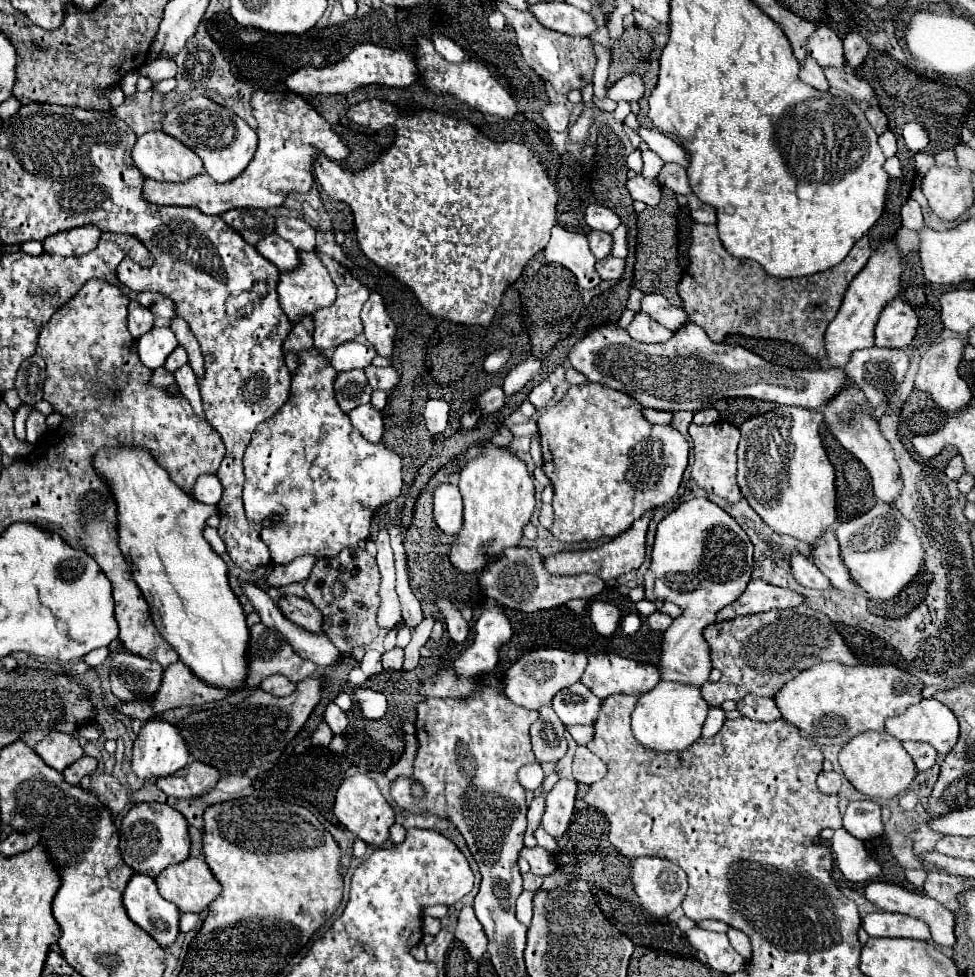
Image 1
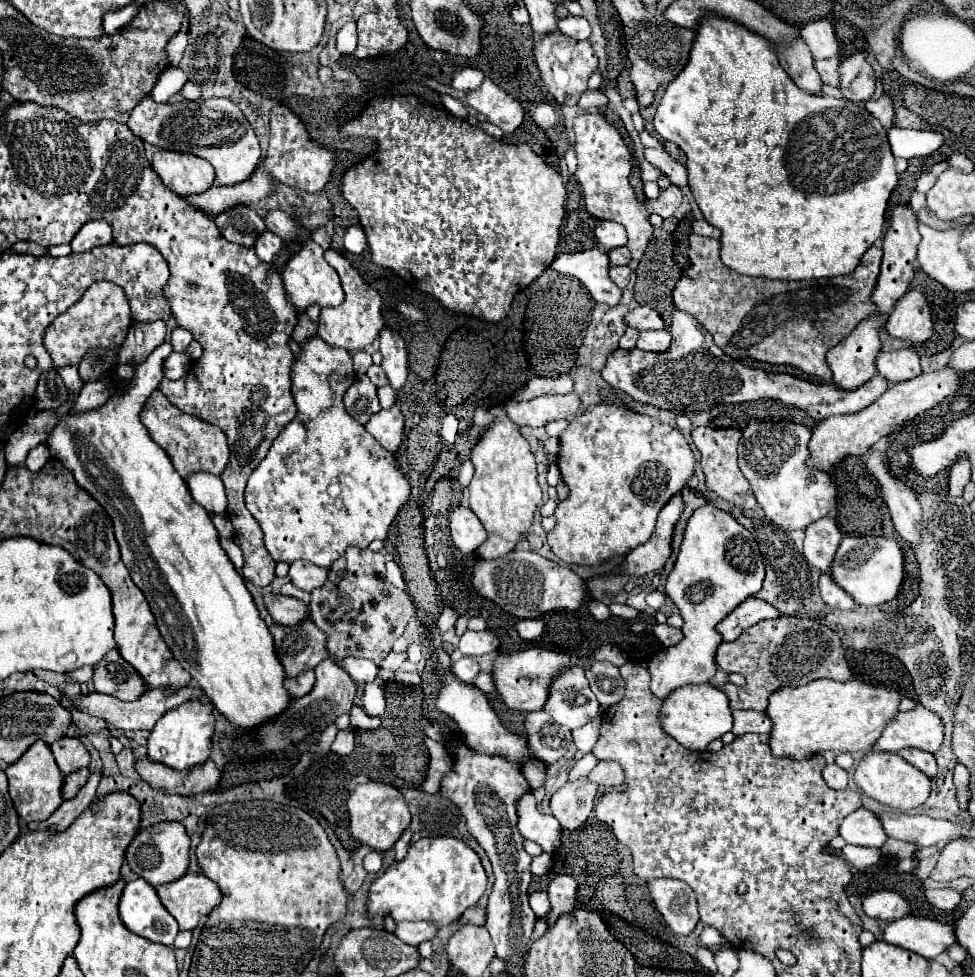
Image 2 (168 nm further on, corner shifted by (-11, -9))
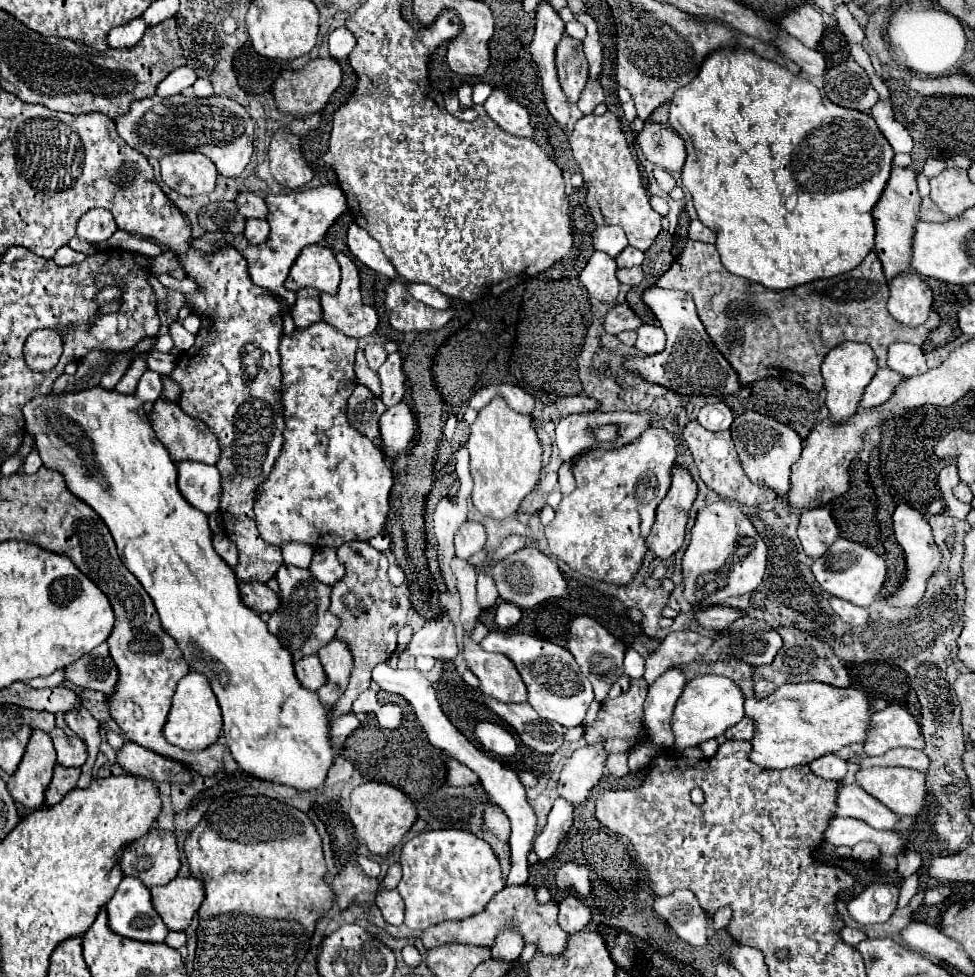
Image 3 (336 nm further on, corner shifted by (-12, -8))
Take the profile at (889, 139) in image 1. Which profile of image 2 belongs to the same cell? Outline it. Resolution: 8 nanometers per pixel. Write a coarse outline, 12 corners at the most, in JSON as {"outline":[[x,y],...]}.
{"outline":[[888,128],[894,158],[928,156],[944,142],[938,132]]}

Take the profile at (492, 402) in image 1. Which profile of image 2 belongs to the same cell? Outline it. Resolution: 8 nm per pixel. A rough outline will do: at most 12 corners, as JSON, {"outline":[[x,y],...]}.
{"outline":[[576,392],[508,402],[518,426],[540,428],[572,418],[580,408]]}

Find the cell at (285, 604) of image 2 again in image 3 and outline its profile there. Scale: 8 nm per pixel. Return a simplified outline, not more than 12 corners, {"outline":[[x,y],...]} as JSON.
{"outline":[[241,583],[243,601],[255,611],[275,613],[281,597],[267,585]]}

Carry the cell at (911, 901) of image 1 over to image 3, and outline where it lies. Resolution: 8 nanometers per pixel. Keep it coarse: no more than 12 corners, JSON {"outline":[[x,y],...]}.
{"outline":[[873,883],[849,901],[861,925],[885,923],[897,907],[899,889]]}

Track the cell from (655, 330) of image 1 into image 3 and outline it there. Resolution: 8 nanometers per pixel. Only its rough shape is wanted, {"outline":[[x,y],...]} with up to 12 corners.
{"outline":[[655,325],[637,329],[635,347],[643,355],[665,349],[665,331]]}

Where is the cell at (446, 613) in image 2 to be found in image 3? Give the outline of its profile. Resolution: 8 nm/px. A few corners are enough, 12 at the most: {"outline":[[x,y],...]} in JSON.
{"outline":[[457,451],[456,503],[441,499],[433,525],[437,559],[449,593],[455,591],[453,535],[467,521],[473,489],[469,453]]}

